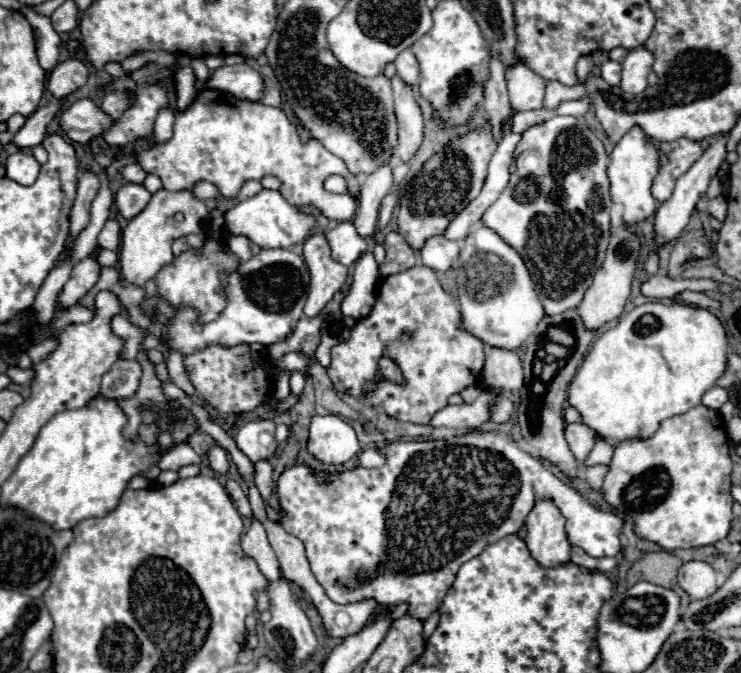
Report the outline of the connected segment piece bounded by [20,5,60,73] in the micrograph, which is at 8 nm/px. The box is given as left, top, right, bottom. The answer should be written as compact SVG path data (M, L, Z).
M20 7L20 13L28 19L34 29L36 45L38 45L38 59L46 73L50 73L58 65L60 55L60 35L54 31L50 17L36 13L32 7Z

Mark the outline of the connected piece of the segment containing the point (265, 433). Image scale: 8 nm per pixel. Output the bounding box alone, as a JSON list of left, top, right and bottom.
[234,419,278,461]

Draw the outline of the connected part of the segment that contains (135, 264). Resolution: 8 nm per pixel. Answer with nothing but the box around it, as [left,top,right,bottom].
[120,189,210,285]

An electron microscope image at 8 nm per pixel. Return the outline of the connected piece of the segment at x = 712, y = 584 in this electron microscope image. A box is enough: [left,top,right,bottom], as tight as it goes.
[678,561,716,599]

